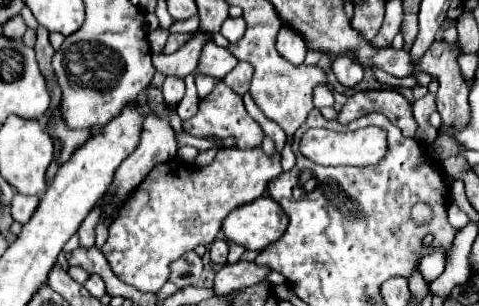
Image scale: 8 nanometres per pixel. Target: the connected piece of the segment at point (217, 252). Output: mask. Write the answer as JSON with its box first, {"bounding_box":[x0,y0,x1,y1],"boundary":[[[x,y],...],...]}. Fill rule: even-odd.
{"bounding_box":[208,240,228,266],"boundary":[[[214,240],[214,242],[210,244],[208,254],[210,254],[212,264],[224,266],[224,264],[226,264],[226,256],[228,256],[228,242],[226,242],[226,240]]]}

